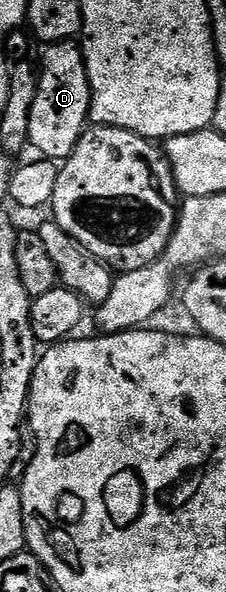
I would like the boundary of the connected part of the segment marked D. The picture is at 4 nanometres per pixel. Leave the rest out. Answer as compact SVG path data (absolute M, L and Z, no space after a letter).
M75 41L54 42L45 50L48 51L45 52L44 59L39 59L38 62L40 83L34 96L34 108L30 108L28 141L31 149L36 149L40 153L37 155L45 159L67 160L90 122L90 80L83 49Z

